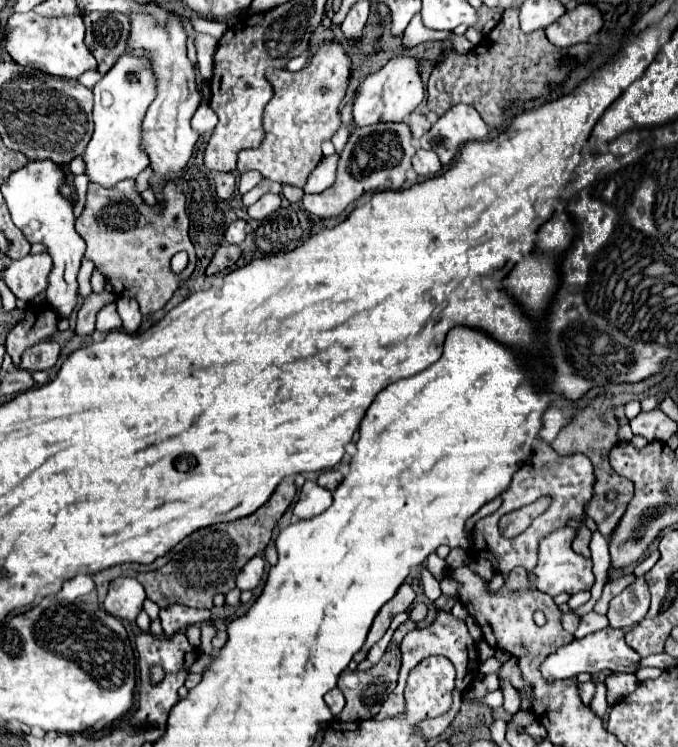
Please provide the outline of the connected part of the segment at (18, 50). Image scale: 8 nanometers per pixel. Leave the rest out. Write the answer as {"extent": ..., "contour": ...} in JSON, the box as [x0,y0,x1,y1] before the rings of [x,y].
{"extent":[7,11,97,79],"contour":[[[35,11],[29,13],[13,13],[7,23],[7,53],[15,59],[15,63],[31,69],[45,71],[49,75],[59,75],[67,79],[79,79],[85,71],[95,71],[97,61],[93,53],[83,43],[83,17],[69,15],[69,17],[41,17]]]}

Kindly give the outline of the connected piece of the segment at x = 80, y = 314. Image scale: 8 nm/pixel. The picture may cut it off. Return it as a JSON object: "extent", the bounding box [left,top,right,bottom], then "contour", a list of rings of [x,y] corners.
{"extent":[75,283,115,335],"contour":[[[107,283],[105,293],[101,293],[101,295],[93,293],[91,297],[87,297],[85,303],[81,305],[81,309],[77,311],[77,327],[75,327],[77,335],[91,335],[91,333],[95,331],[95,313],[97,313],[105,303],[109,303],[109,301],[113,301],[113,299],[115,299],[115,295],[113,295],[113,289],[111,289],[109,283]]]}

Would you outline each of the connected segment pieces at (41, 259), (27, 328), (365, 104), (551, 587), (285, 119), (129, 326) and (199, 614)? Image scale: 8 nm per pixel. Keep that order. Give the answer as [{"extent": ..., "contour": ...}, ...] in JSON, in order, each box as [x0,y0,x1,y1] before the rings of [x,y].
[{"extent":[5,251,53,301],"contour":[[[47,251],[37,255],[27,255],[23,259],[11,261],[5,271],[5,283],[21,301],[31,301],[47,289],[47,277],[53,269],[51,255]]]},{"extent":[7,303,59,367],"contour":[[[29,303],[23,311],[23,319],[17,321],[9,333],[7,333],[7,353],[13,359],[13,367],[19,367],[21,355],[25,349],[29,349],[31,345],[37,345],[41,341],[47,341],[51,335],[55,335],[57,323],[59,323],[59,315],[55,313],[55,309],[51,309],[51,305],[43,303],[43,305],[35,305]]]},{"extent":[353,49,425,127],"contour":[[[401,49],[387,61],[385,67],[381,67],[377,73],[367,77],[361,83],[359,95],[353,105],[355,125],[363,127],[363,125],[379,123],[379,121],[403,121],[421,103],[425,95],[419,65],[421,61],[409,49]]]},{"extent":[535,527,595,597],"contour":[[[565,527],[565,529],[557,529],[555,533],[551,533],[549,537],[545,537],[541,541],[539,563],[535,567],[539,591],[555,597],[563,591],[577,593],[577,591],[583,591],[583,589],[591,589],[591,585],[595,583],[595,577],[593,577],[593,571],[591,571],[591,559],[585,559],[571,549],[573,539],[575,539],[575,533],[569,527]]]},{"extent":[237,41,351,189],"contour":[[[329,41],[319,45],[307,67],[297,73],[291,73],[287,69],[269,69],[267,79],[273,83],[275,95],[267,103],[263,113],[267,137],[263,139],[261,147],[245,149],[239,153],[237,175],[257,169],[263,177],[271,181],[303,189],[307,177],[323,159],[321,143],[329,141],[341,125],[339,105],[345,97],[345,87],[351,75],[349,65],[351,61],[347,59],[343,47]]]},{"extent":[117,297,141,333],"contour":[[[119,297],[117,299],[117,311],[123,319],[123,329],[127,333],[137,333],[137,329],[141,327],[141,311],[137,303],[131,303],[129,297]]]},{"extent":[161,605,205,637],"contour":[[[169,605],[165,609],[161,609],[161,625],[165,631],[165,637],[173,637],[177,631],[183,631],[195,623],[203,621],[203,613],[205,609],[193,609],[193,607],[185,607],[185,605]]]}]

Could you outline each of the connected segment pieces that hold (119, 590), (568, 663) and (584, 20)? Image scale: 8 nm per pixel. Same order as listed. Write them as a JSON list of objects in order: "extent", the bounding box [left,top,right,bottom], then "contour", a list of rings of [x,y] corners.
[{"extent":[103,577,143,623],"contour":[[[119,577],[111,583],[109,593],[103,601],[103,609],[119,619],[127,619],[129,623],[133,623],[141,613],[143,599],[143,587],[137,579]]]},{"extent":[541,627,639,681],"contour":[[[605,627],[601,631],[589,633],[583,639],[575,639],[569,645],[563,645],[561,649],[557,649],[553,655],[549,655],[543,665],[541,665],[541,673],[547,681],[553,679],[565,679],[565,677],[573,677],[579,673],[601,673],[601,671],[613,671],[613,673],[635,673],[637,671],[637,663],[639,663],[639,655],[637,651],[633,651],[625,639],[623,639],[623,631],[621,629],[611,629]]]},{"extent":[545,3,603,47],"contour":[[[583,3],[561,15],[555,23],[551,23],[545,29],[545,33],[553,45],[571,47],[589,41],[595,33],[599,33],[601,25],[603,25],[601,11],[593,5]]]}]

